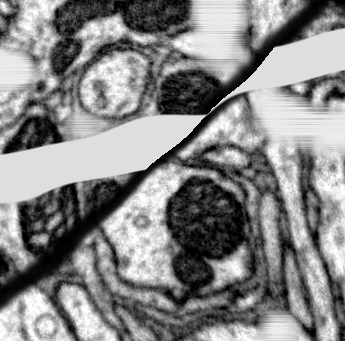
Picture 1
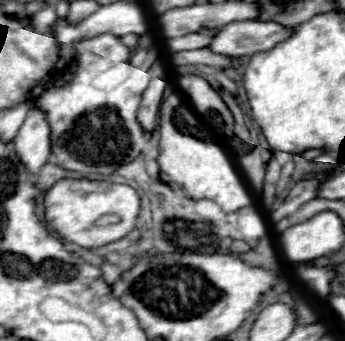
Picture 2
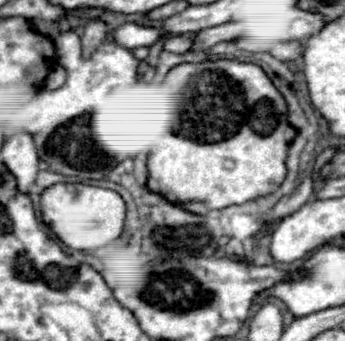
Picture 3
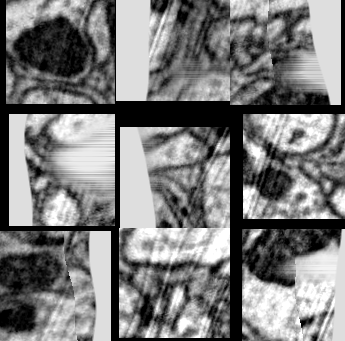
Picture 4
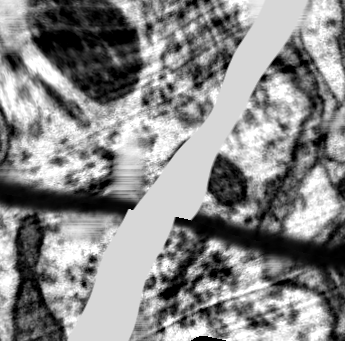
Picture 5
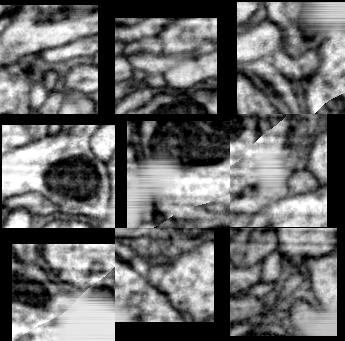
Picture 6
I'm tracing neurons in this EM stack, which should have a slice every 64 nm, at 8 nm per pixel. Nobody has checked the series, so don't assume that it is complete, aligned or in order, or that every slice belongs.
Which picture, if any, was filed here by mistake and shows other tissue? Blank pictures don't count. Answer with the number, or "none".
5

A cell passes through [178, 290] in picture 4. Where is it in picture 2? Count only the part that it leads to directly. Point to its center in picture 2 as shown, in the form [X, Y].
[82, 6]

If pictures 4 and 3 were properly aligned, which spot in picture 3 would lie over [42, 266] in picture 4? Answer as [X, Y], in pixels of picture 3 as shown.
[196, 238]

